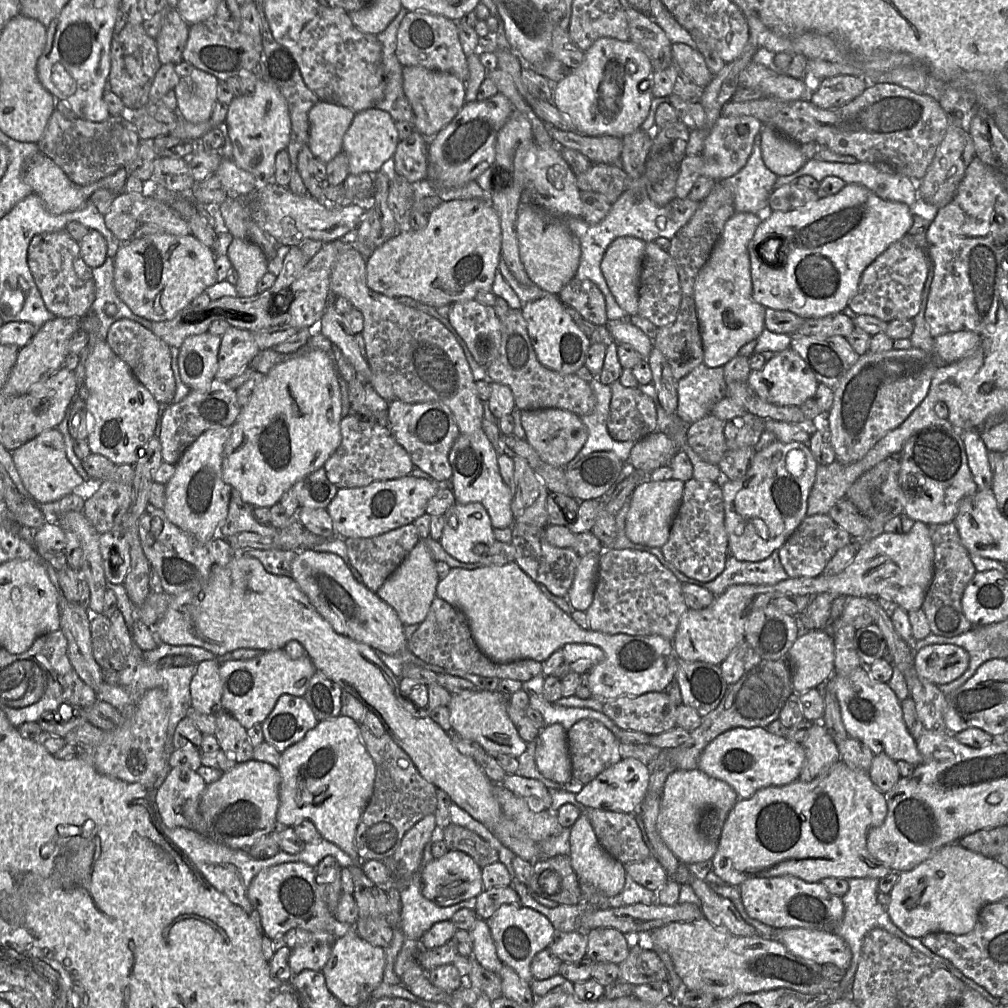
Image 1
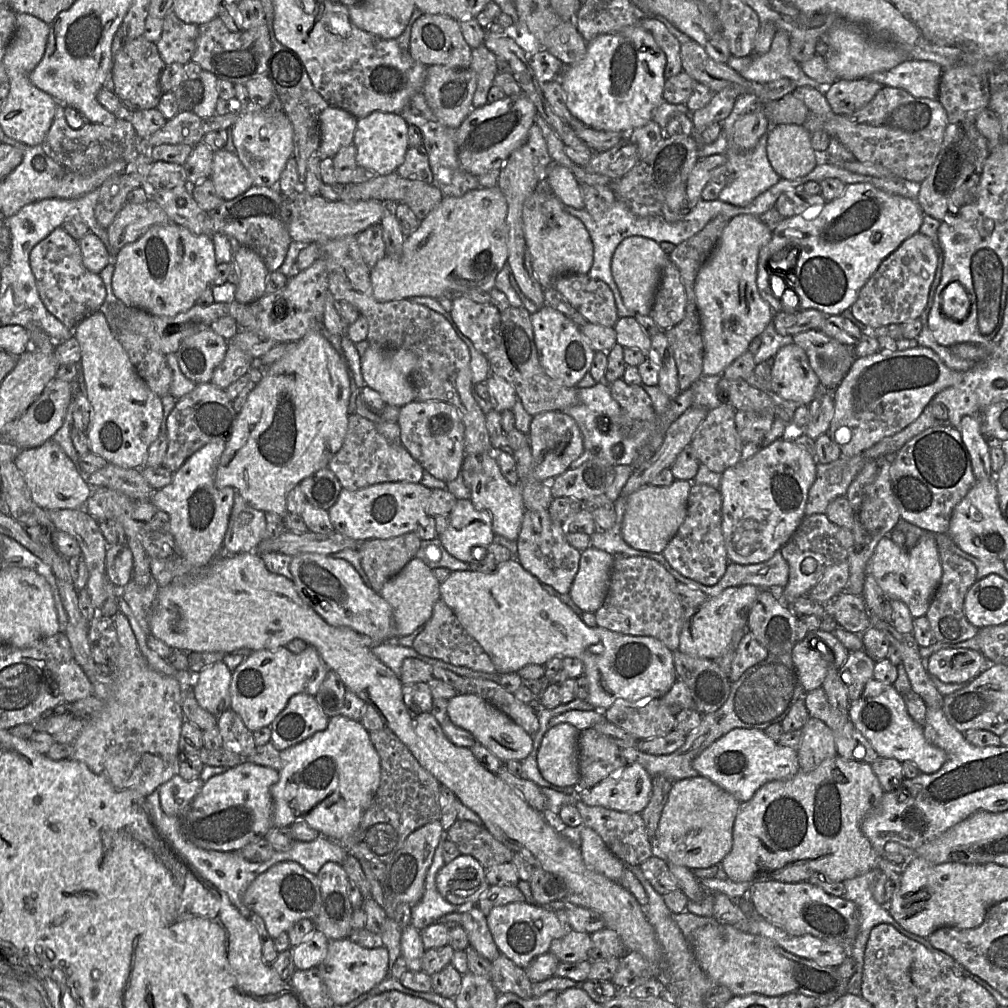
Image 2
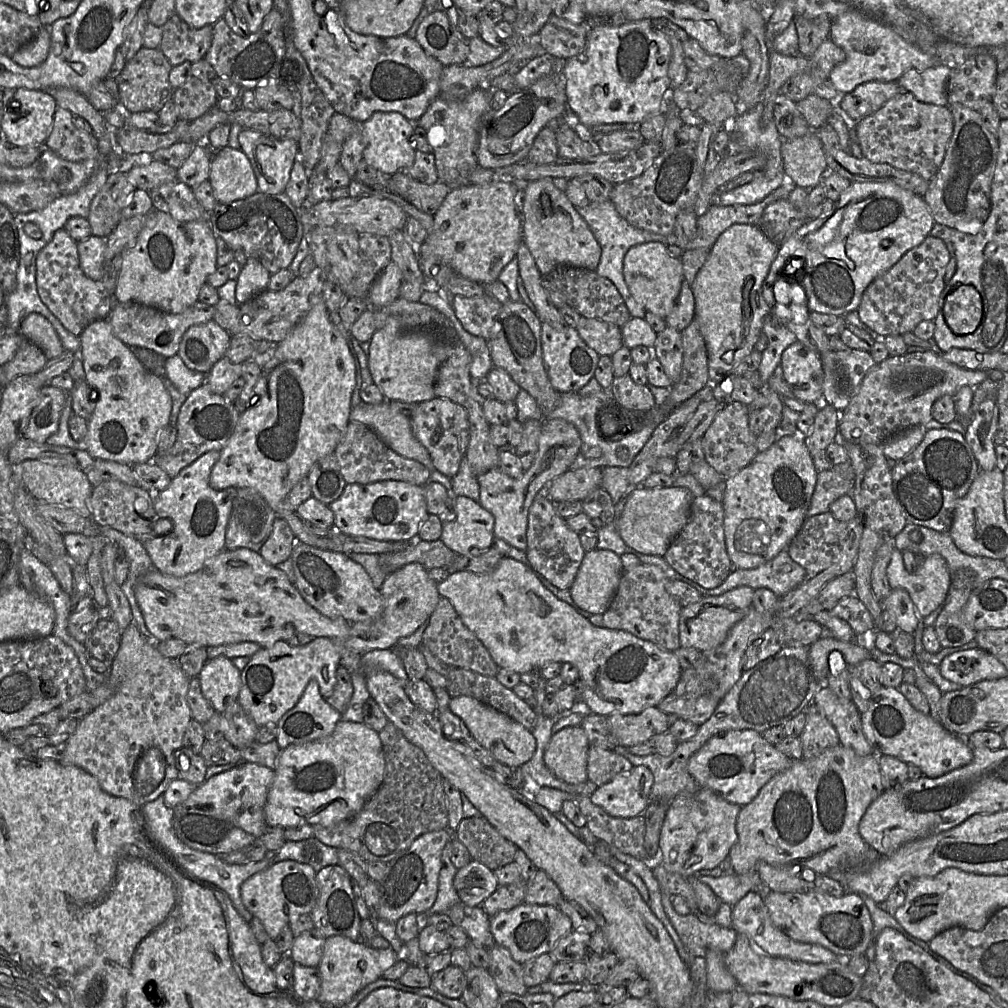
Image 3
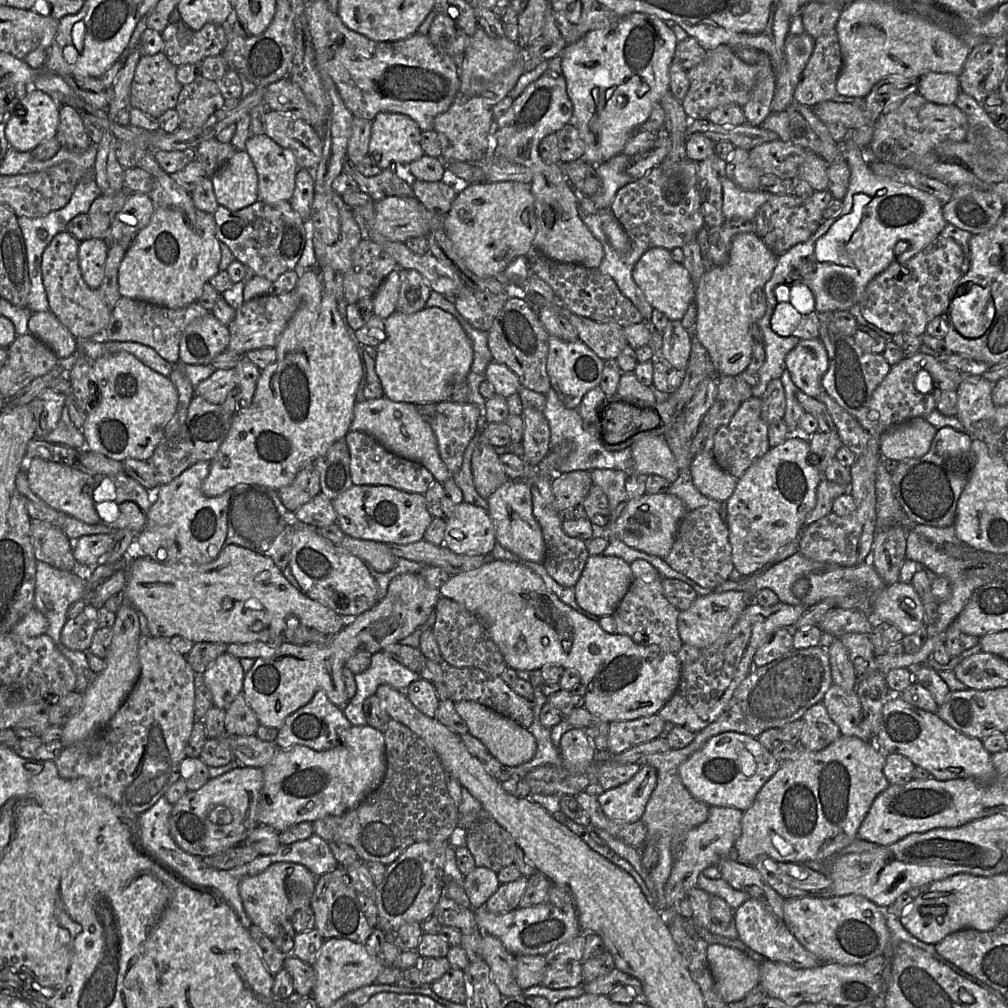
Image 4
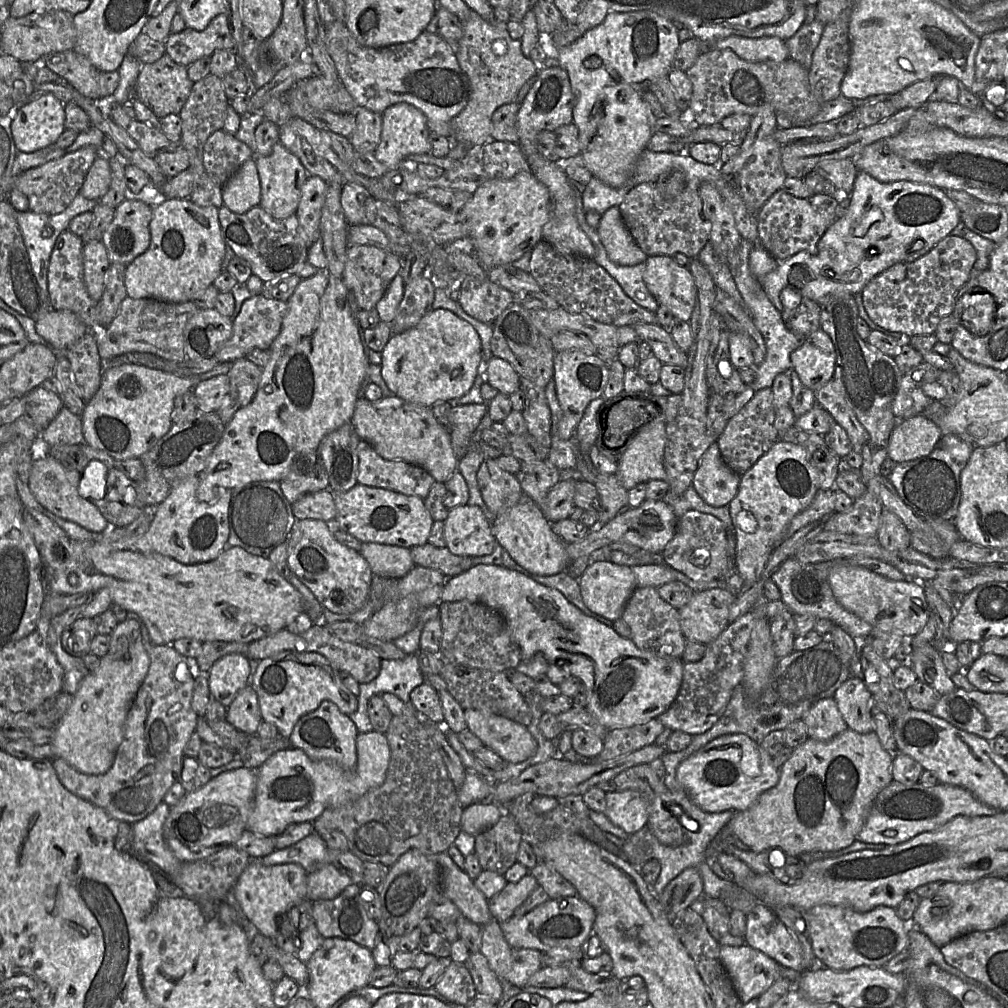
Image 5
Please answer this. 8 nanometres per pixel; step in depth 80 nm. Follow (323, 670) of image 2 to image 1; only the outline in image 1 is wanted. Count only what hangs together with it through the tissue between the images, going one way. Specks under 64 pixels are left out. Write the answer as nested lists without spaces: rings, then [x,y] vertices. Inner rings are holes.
[[[283,649],[267,651],[247,660],[220,663],[223,709],[247,730],[254,725],[261,725],[283,694],[303,697],[310,679],[316,672],[317,669],[307,654],[298,659],[291,659]]]

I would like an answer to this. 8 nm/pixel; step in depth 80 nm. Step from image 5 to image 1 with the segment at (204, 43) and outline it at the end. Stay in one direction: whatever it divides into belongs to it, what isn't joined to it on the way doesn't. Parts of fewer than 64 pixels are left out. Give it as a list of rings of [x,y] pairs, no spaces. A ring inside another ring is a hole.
[[[175,8],[162,12],[162,27],[156,38],[157,54],[161,64],[178,64],[183,61],[190,25]]]

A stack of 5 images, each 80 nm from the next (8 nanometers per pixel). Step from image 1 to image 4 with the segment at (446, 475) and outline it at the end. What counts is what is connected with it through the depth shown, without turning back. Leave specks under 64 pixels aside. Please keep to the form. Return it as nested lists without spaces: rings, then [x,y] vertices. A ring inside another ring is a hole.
[[[450,400],[436,404],[430,425],[436,437],[439,455],[452,475],[459,471],[464,451],[476,434],[482,408],[473,403]]]

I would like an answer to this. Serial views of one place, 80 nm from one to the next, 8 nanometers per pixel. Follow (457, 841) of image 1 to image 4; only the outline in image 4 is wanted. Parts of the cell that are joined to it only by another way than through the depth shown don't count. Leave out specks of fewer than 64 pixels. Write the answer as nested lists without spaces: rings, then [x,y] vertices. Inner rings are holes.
[[[483,810],[478,816],[466,829],[466,847],[471,852],[477,867],[485,867],[498,873],[514,863],[518,846],[511,834]]]

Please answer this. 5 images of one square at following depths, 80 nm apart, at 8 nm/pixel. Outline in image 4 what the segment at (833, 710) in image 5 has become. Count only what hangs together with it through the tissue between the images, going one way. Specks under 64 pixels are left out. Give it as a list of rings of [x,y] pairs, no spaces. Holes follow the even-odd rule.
[[[822,701],[811,706],[803,720],[804,730],[799,745],[804,750],[823,750],[841,736],[839,727],[830,718]]]

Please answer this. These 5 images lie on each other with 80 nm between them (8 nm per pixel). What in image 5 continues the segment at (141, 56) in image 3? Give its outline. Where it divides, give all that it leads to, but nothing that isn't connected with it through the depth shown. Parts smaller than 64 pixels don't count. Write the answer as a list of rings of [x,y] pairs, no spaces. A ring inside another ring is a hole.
[[[164,55],[153,63],[141,65],[134,87],[134,98],[145,104],[158,119],[169,114],[179,115],[193,84],[188,77],[187,67],[173,62],[168,55]]]

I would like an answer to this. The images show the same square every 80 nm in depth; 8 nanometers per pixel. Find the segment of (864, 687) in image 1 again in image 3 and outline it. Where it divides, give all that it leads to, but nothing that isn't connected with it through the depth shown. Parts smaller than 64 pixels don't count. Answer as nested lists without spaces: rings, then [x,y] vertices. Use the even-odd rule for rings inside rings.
[[[882,687],[860,717],[863,732],[873,752],[917,766],[926,777],[940,777],[969,764],[973,759],[973,750],[967,739],[951,733],[930,715],[917,711],[898,688]]]

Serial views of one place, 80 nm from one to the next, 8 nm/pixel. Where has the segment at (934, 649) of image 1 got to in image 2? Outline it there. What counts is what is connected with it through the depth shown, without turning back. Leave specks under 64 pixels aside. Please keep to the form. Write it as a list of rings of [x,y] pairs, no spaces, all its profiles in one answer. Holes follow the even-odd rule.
[[[945,648],[938,650],[926,660],[926,670],[943,683],[969,683],[989,664],[980,651]]]

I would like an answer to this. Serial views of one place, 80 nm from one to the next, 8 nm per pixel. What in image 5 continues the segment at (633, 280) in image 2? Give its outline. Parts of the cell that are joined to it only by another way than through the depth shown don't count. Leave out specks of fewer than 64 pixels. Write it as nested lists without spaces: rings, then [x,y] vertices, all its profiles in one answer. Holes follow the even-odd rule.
[[[648,256],[644,262],[643,281],[659,305],[666,306],[675,319],[688,322],[697,301],[697,288],[692,274],[678,265],[671,256]]]

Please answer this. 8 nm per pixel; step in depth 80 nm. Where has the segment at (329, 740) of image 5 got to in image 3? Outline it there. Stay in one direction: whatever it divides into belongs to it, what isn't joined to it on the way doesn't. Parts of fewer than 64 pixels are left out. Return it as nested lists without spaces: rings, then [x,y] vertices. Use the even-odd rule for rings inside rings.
[[[315,680],[308,683],[298,703],[277,723],[275,741],[283,750],[293,744],[305,744],[330,736],[342,713],[322,697]]]

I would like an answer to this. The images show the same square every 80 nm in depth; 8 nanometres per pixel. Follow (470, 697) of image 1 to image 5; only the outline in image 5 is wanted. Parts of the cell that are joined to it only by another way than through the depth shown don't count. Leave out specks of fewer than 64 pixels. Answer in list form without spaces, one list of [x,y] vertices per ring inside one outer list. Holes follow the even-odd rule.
[[[465,709],[464,717],[467,728],[507,763],[523,762],[537,749],[527,727],[518,722],[475,709]]]

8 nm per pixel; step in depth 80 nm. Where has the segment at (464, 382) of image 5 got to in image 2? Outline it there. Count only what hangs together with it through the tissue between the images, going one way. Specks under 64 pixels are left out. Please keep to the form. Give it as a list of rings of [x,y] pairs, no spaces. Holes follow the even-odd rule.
[[[369,345],[361,359],[361,373],[365,384],[377,391],[387,405],[402,407],[416,400],[411,383],[416,363],[412,350],[386,351]]]

